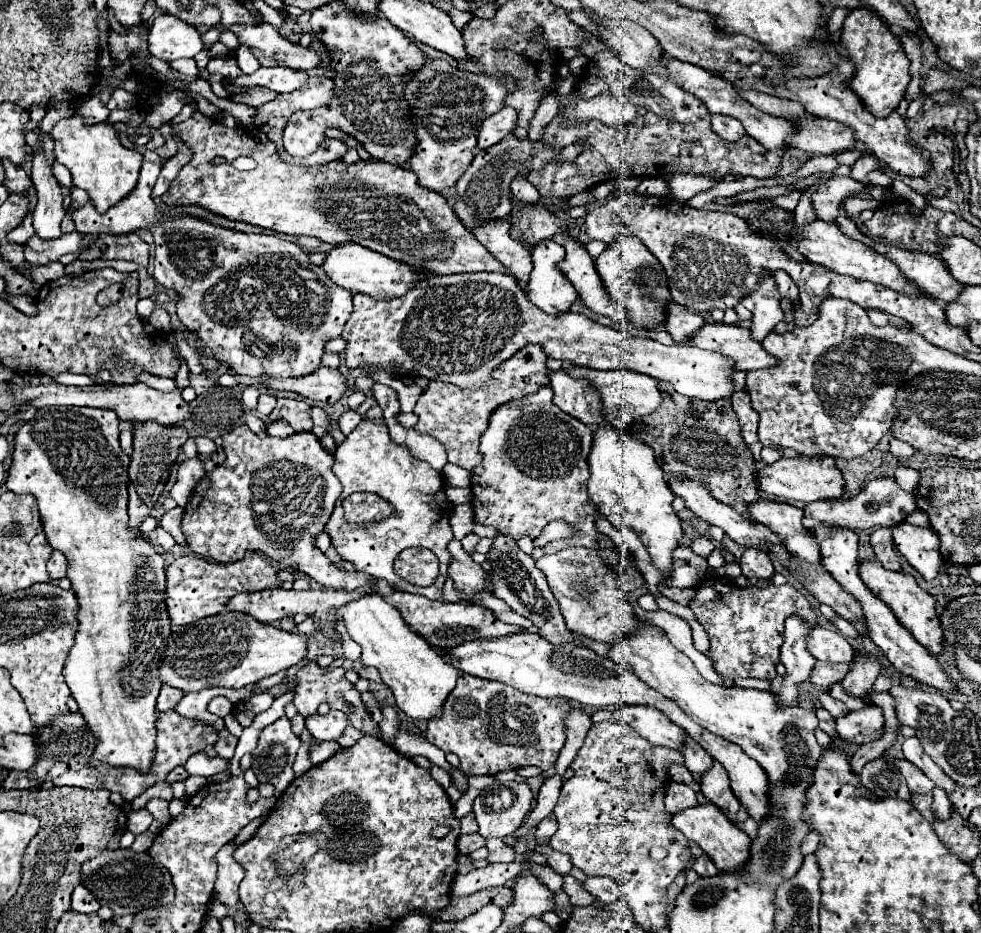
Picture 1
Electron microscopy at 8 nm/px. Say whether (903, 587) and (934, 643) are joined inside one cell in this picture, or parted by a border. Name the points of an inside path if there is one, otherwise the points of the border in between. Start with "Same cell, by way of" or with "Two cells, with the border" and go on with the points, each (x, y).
Same cell, by way of (906, 595), (928, 628), (933, 641)

